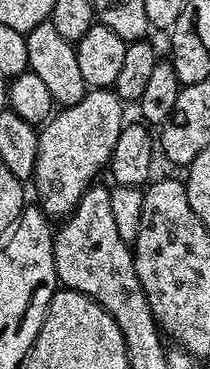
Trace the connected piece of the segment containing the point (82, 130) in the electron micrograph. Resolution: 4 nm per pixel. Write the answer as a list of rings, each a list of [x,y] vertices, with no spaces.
[[[90,88],[79,103],[64,106],[40,126],[39,155],[35,159],[31,185],[37,188],[36,200],[46,217],[68,217],[89,186],[98,180],[97,172],[108,166],[111,151],[115,151],[115,143],[127,124],[125,109],[112,88]]]

